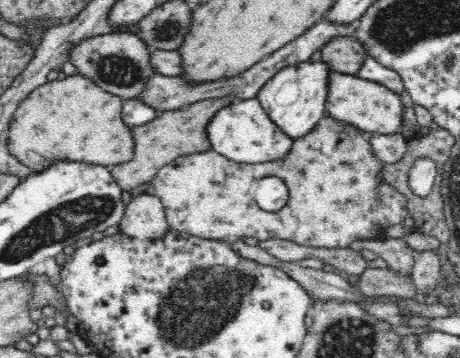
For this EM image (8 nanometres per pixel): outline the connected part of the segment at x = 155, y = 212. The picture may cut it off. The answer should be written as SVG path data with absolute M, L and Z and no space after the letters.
M139 195L127 204L118 222L119 233L136 240L163 240L171 230L166 213L156 196Z

